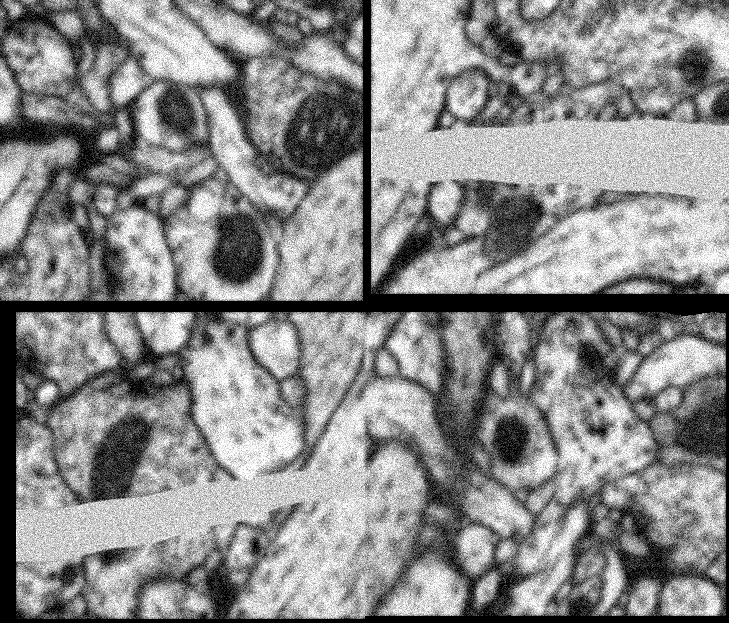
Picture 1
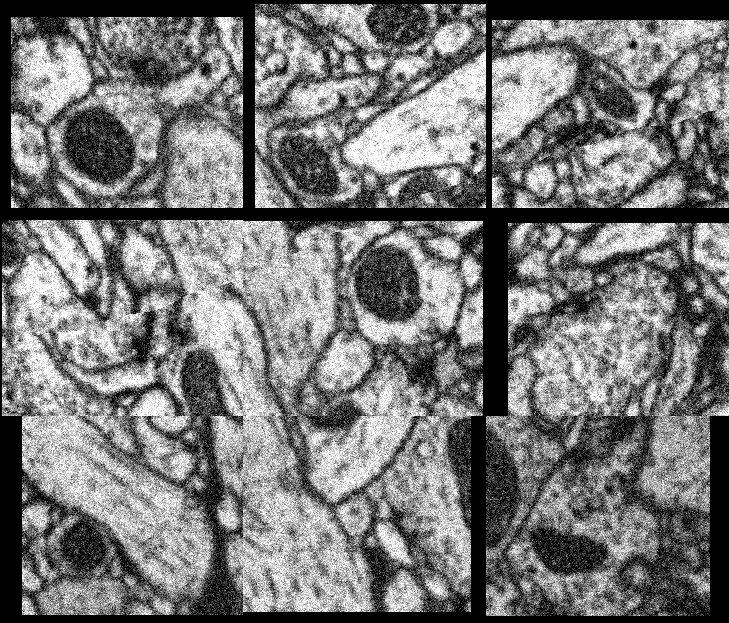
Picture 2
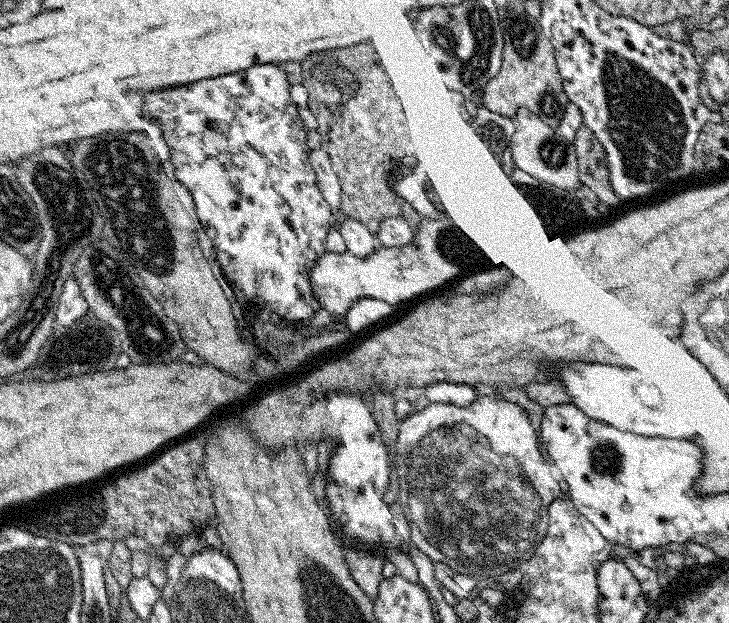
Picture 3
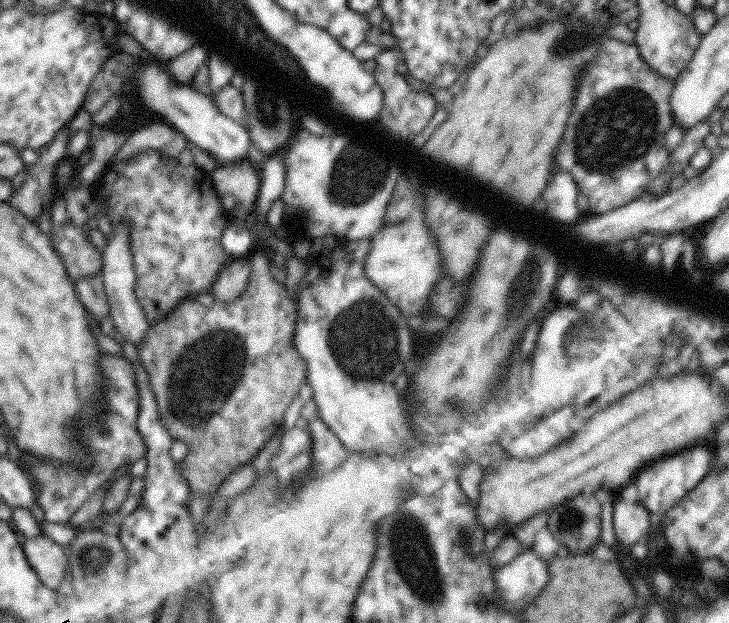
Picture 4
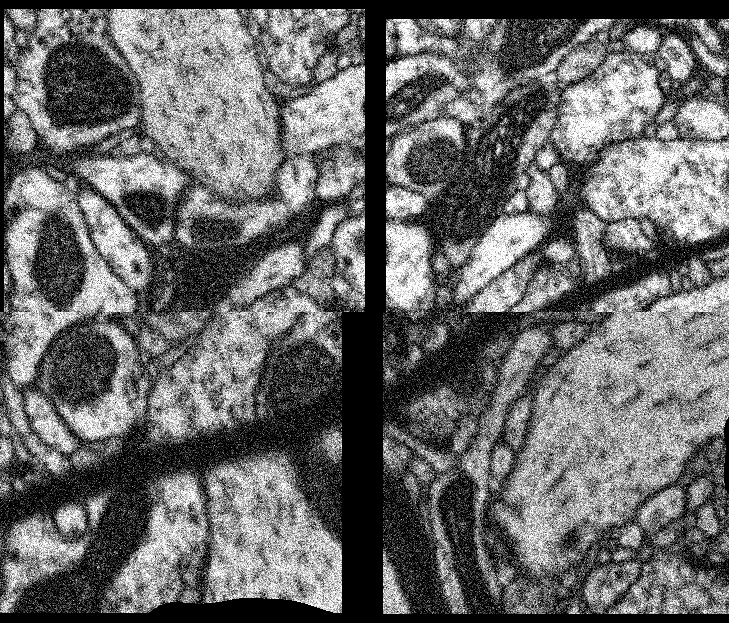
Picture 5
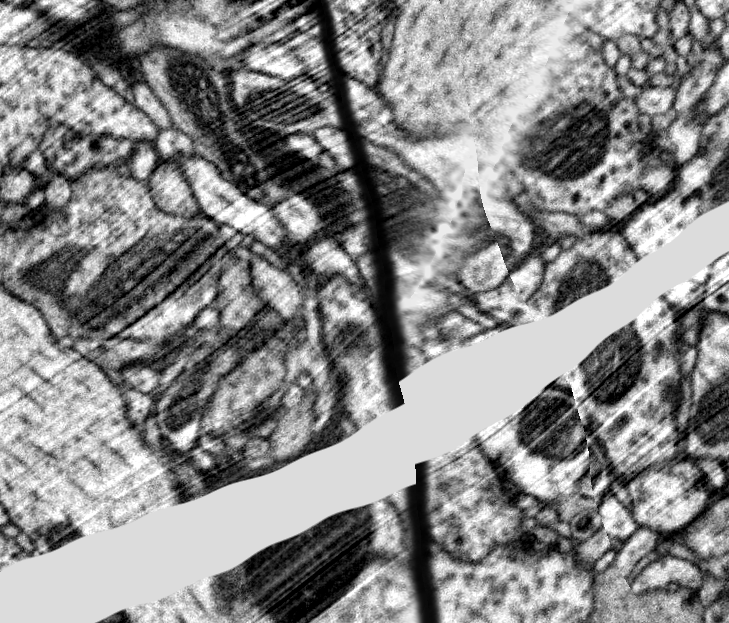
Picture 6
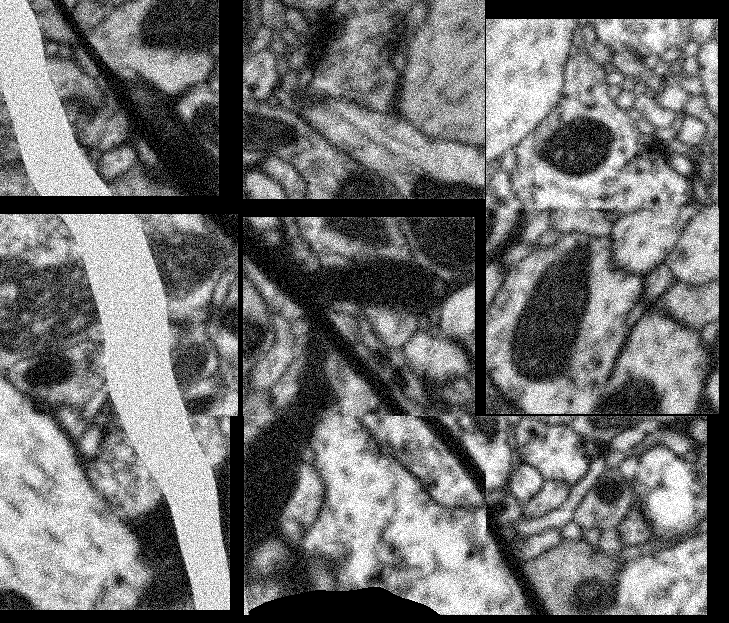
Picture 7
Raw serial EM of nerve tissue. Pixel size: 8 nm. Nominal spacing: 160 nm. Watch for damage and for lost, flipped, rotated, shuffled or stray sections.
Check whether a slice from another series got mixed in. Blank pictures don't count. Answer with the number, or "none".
3

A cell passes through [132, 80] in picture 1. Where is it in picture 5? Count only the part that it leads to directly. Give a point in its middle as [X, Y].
[541, 195]

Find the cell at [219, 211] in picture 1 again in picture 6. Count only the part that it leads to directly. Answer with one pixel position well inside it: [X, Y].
[297, 217]

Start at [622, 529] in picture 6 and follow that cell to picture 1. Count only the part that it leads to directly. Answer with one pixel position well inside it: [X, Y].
[444, 197]

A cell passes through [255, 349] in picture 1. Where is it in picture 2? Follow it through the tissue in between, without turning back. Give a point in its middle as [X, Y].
[351, 357]

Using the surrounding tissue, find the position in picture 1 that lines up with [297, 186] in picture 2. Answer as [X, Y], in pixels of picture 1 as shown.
[319, 155]

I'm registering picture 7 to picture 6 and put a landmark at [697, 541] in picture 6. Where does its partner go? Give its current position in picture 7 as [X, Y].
[599, 509]

